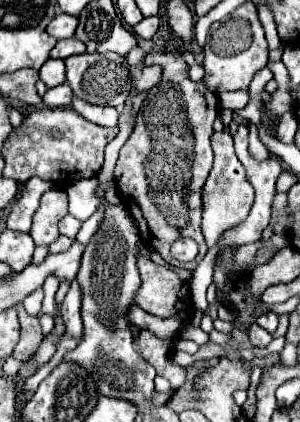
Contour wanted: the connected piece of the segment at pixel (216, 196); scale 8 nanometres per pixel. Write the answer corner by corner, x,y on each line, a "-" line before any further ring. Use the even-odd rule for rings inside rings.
214,132
212,148
214,148
214,166
212,166
212,172
202,190
202,202
204,202
202,228
204,228
204,238
206,238
208,246
216,246
224,230
240,224
240,220
244,220
244,216
248,216
252,200
254,200
254,188
248,182
246,172
234,154
234,144
232,144
230,132

